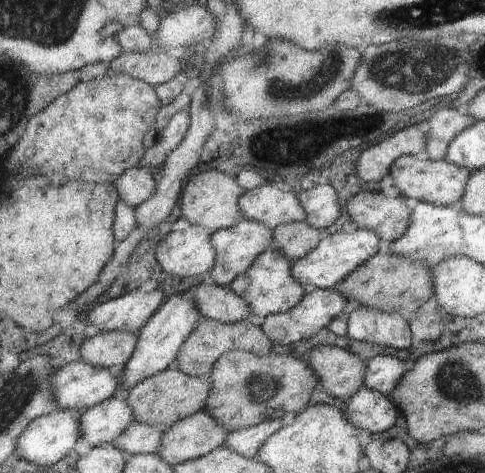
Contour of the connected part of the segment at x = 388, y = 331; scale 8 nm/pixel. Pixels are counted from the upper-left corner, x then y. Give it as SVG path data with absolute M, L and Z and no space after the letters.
M359 307L347 320L348 336L357 341L379 344L396 350L409 350L416 345L410 322L399 312L381 312Z

